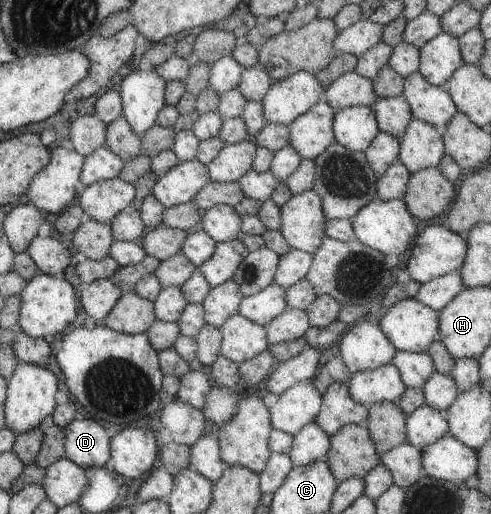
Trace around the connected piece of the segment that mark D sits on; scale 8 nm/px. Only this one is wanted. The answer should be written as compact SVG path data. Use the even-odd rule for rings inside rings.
M75 418L64 428L64 458L83 469L100 467L109 456L106 431L97 422Z

